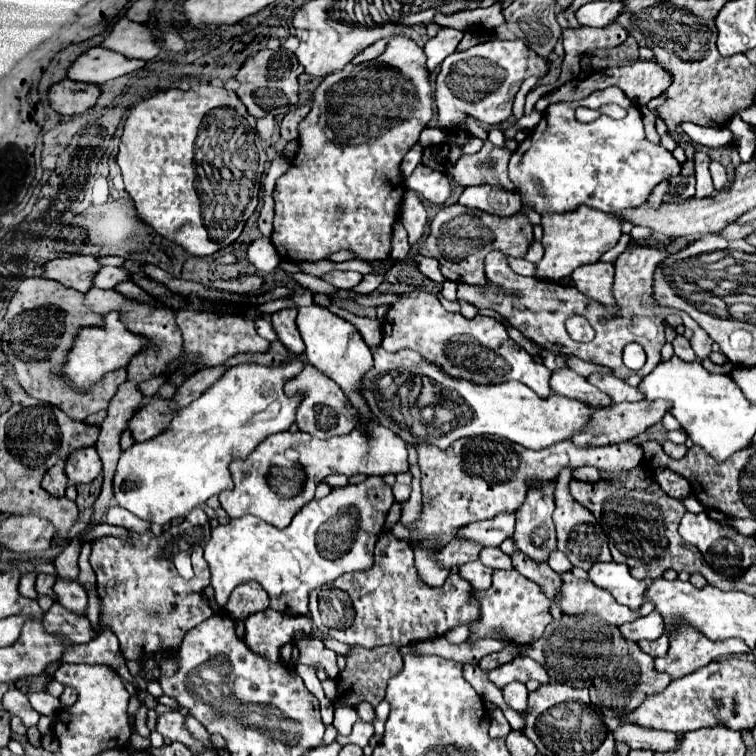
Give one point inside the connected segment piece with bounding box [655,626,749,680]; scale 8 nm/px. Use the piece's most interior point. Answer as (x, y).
(689, 651)

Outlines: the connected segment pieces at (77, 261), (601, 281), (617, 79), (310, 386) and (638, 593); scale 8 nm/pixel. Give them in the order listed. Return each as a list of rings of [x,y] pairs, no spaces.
[[[71,254],[67,258],[55,258],[43,264],[45,278],[57,280],[63,286],[87,292],[93,286],[93,274],[99,270],[99,264],[93,256]]]
[[[609,262],[583,264],[581,268],[573,270],[571,278],[573,278],[575,286],[579,288],[579,292],[591,296],[593,300],[599,300],[611,312],[615,312],[615,300],[613,300],[613,294],[611,294],[613,264],[609,264]]]
[[[637,60],[629,66],[607,68],[607,74],[597,82],[597,90],[619,86],[629,98],[643,106],[655,96],[663,94],[671,86],[671,80],[671,72],[655,60]]]
[[[305,362],[303,370],[285,382],[285,394],[293,396],[295,392],[301,392],[303,398],[297,408],[297,426],[301,432],[307,432],[315,438],[331,438],[339,434],[349,434],[357,426],[357,412],[353,412],[341,388],[337,388],[337,384],[333,384],[333,380],[329,380],[323,372],[317,372],[313,364]]]
[[[597,562],[587,574],[595,586],[607,590],[617,602],[629,608],[639,608],[645,602],[645,580],[633,578],[625,564]]]

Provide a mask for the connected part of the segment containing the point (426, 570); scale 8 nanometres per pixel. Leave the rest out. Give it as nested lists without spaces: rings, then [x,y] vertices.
[[[415,548],[415,568],[419,572],[419,578],[427,584],[427,586],[443,586],[445,578],[449,576],[449,570],[441,568],[431,556],[435,552],[433,550],[423,550],[423,548]]]

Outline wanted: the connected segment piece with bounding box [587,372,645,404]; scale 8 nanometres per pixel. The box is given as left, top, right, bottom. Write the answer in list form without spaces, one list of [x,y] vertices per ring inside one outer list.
[[[595,372],[595,374],[587,376],[587,382],[597,386],[599,390],[603,390],[613,400],[613,404],[619,404],[619,402],[639,402],[639,400],[645,398],[637,388],[625,384],[623,380],[619,380],[615,376],[603,376],[603,374]]]

